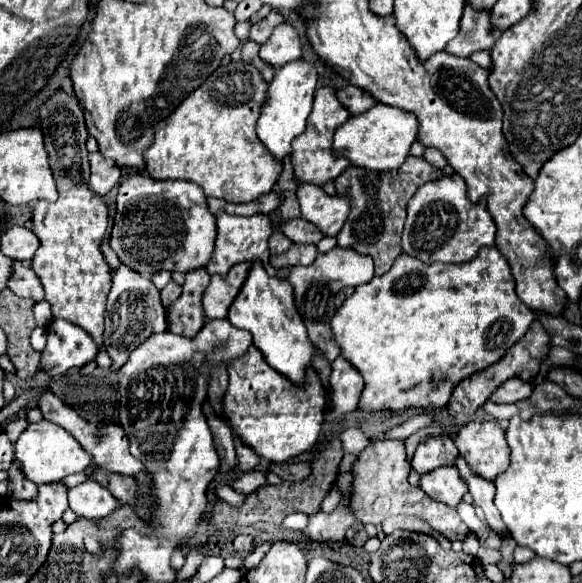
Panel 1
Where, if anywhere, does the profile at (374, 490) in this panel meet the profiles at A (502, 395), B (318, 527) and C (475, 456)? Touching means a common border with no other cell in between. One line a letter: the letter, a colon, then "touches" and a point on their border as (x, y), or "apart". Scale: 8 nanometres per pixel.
A: apart
B: touches (351, 510)
C: apart

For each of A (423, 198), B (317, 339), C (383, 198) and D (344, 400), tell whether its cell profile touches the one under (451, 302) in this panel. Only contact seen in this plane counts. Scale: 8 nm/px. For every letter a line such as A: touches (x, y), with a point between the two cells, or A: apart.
A: touches (446, 262)
B: touches (332, 331)
C: touches (391, 265)
D: touches (359, 373)

